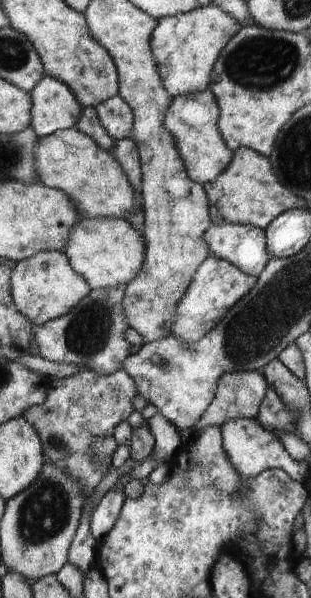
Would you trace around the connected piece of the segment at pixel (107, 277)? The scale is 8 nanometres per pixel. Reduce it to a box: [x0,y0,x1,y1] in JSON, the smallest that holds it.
[64,217,147,289]

